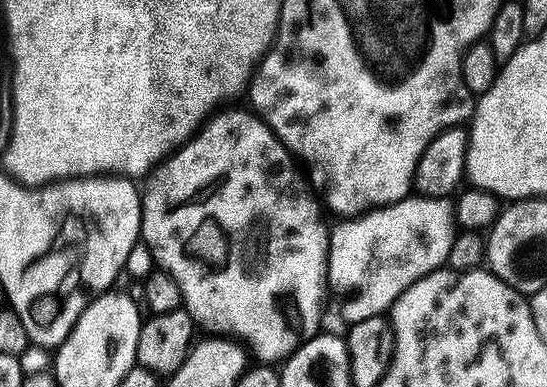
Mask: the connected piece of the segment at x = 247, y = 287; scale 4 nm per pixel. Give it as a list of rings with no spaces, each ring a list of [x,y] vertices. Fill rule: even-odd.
[[[224,107],[213,113],[212,116],[204,122],[202,128],[199,131],[193,133],[192,136],[189,137],[188,140],[176,150],[176,152],[168,154],[168,156],[165,157],[164,160],[161,161],[151,173],[147,174],[146,182],[148,181],[148,186],[143,186],[142,208],[140,210],[140,231],[142,234],[142,241],[143,244],[146,244],[150,247],[150,251],[154,255],[157,266],[159,266],[163,272],[169,273],[174,279],[174,283],[178,283],[178,287],[182,291],[183,308],[187,309],[188,314],[190,314],[193,319],[193,322],[195,322],[199,328],[201,325],[201,327],[205,329],[203,331],[205,334],[231,335],[233,338],[239,339],[241,342],[246,343],[247,348],[251,350],[253,354],[256,352],[257,355],[260,356],[259,360],[261,362],[280,363],[283,362],[285,358],[287,358],[288,354],[295,351],[297,345],[301,344],[302,336],[300,337],[300,332],[303,331],[304,325],[312,325],[320,317],[320,304],[322,304],[324,301],[324,293],[326,294],[326,286],[328,283],[328,239],[330,236],[330,229],[327,224],[324,226],[324,221],[322,218],[320,218],[320,209],[322,210],[322,205],[318,200],[317,194],[310,188],[305,174],[301,172],[301,170],[301,174],[298,170],[296,170],[297,162],[294,160],[293,154],[284,148],[284,145],[280,141],[279,137],[277,137],[276,134],[264,124],[263,120],[261,120],[261,118],[257,116],[255,112],[249,111],[247,108],[245,108],[246,110],[228,108],[229,107]]]

